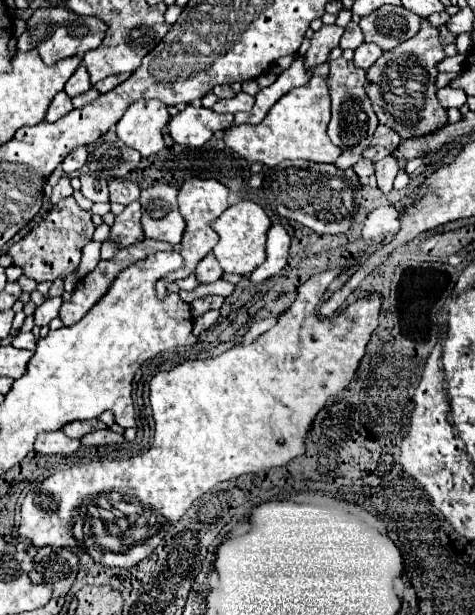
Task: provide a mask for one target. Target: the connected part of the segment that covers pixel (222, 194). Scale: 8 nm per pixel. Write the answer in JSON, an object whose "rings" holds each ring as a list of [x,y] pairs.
{"rings":[[[192,177],[188,179],[180,193],[178,193],[178,205],[180,205],[180,215],[184,217],[186,221],[186,229],[184,229],[184,235],[182,235],[182,257],[184,257],[184,265],[178,269],[178,271],[172,271],[168,273],[164,279],[160,279],[156,283],[156,291],[160,297],[166,295],[166,285],[176,281],[176,279],[182,279],[182,277],[188,277],[194,273],[196,265],[212,251],[212,247],[218,243],[218,235],[216,231],[212,229],[212,221],[218,219],[226,209],[228,209],[228,189],[218,183],[216,179],[198,179],[198,177]]]}

